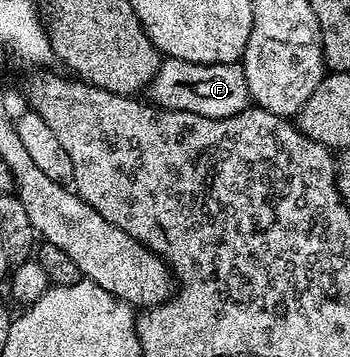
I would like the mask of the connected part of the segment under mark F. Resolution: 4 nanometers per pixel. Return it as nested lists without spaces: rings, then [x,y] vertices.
[[[164,57],[159,63],[157,76],[149,87],[150,101],[162,110],[184,110],[197,116],[210,118],[228,118],[248,109],[251,102],[249,84],[242,65],[229,64],[193,64],[189,60],[177,60]]]

